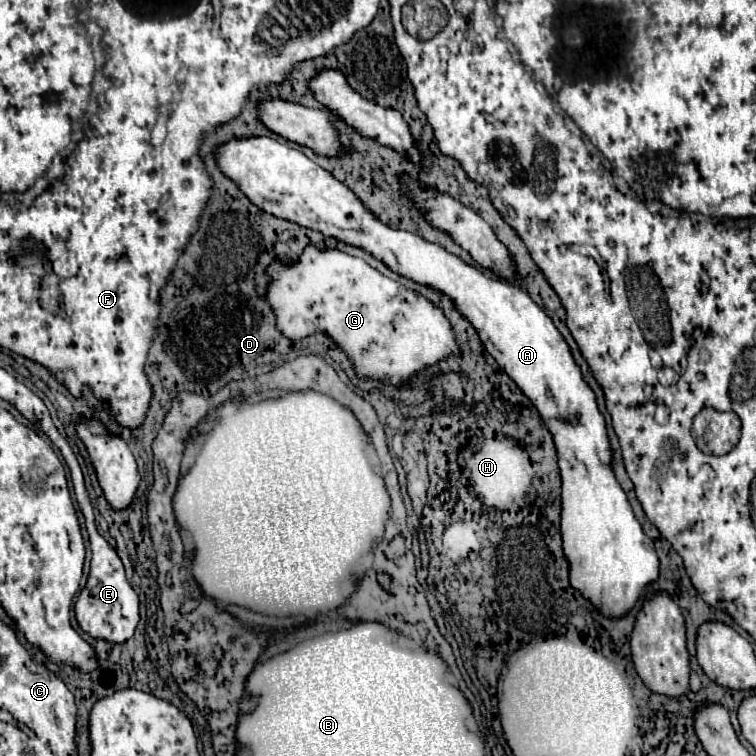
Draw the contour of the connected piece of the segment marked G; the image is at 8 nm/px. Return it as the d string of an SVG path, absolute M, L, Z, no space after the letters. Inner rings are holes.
M309 246L309 250L301 254L301 262L297 262L297 266L277 270L277 282L273 282L273 290L269 290L269 304L277 314L277 328L287 338L297 340L315 332L331 336L341 348L345 348L361 378L381 378L389 384L401 384L421 368L435 364L451 352L459 352L453 342L451 324L435 304L417 292L407 290L397 280L379 274L361 258L353 258L339 250L321 252Z

